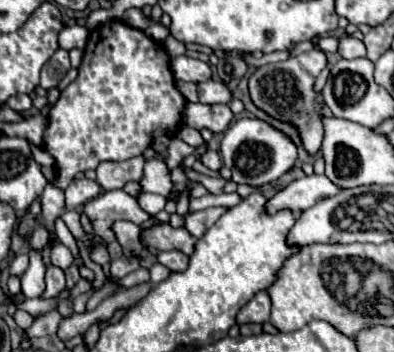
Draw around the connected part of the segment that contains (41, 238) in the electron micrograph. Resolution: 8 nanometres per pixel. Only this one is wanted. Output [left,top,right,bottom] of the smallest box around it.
[29,226,49,248]

